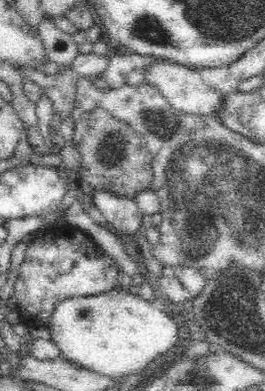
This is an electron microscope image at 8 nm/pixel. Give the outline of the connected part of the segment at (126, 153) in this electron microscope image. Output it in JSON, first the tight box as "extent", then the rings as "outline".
{"extent":[74,107,154,200],"outline":[[[101,107],[77,118],[74,128],[75,148],[81,155],[81,173],[76,179],[87,181],[93,189],[134,200],[142,191],[151,189],[154,174],[152,155],[144,145],[144,138],[132,128],[114,119]]]}

